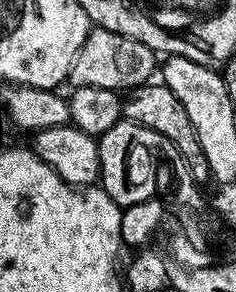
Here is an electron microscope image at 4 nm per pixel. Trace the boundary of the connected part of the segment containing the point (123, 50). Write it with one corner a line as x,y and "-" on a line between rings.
94,26
90,30
89,36
83,41
83,45
71,65
68,82
73,87
134,89
142,84
148,84
154,78
158,63
158,56
147,45
126,35

